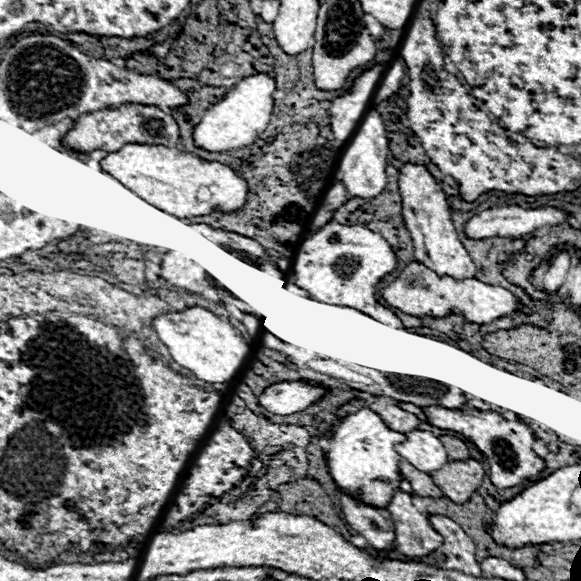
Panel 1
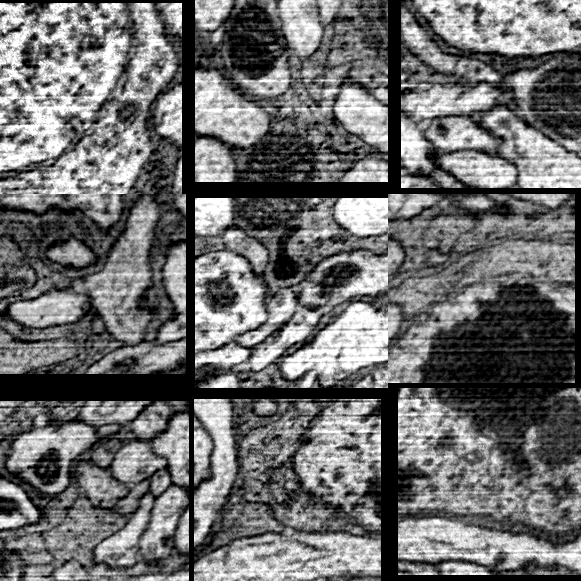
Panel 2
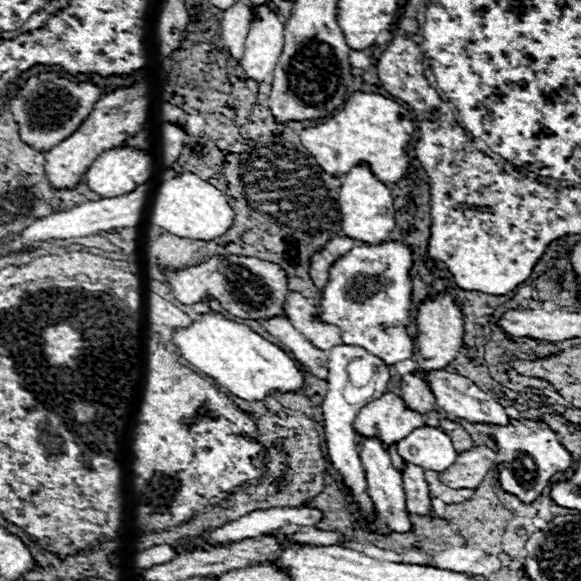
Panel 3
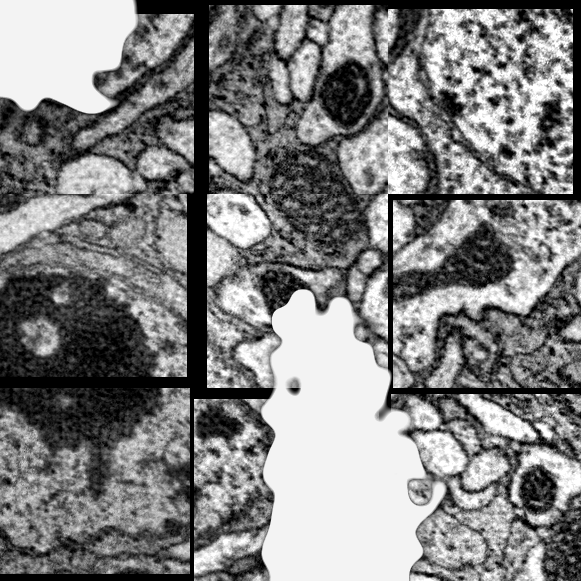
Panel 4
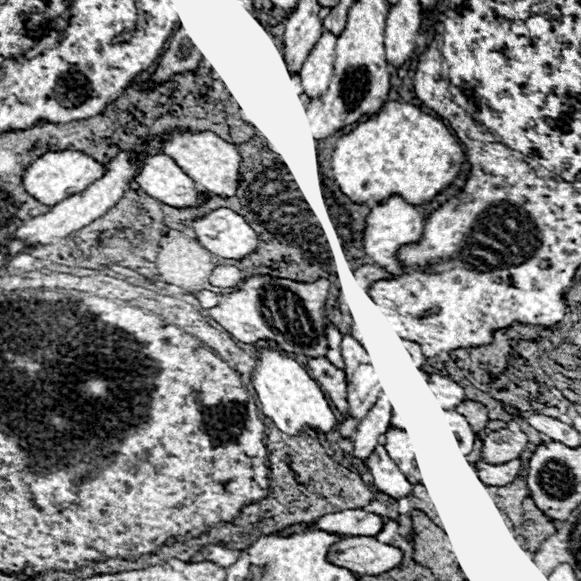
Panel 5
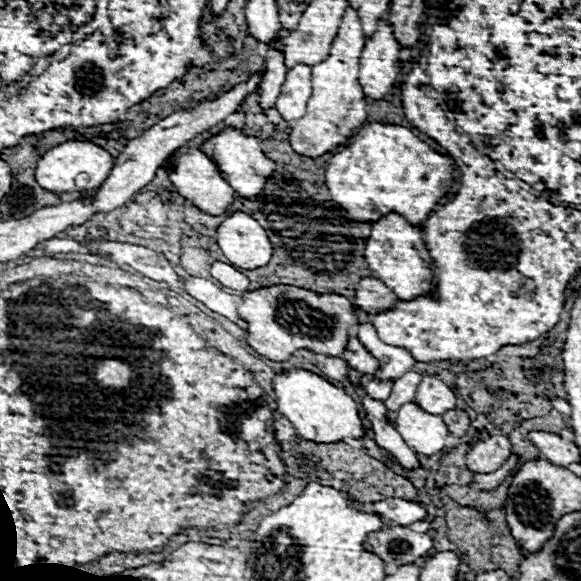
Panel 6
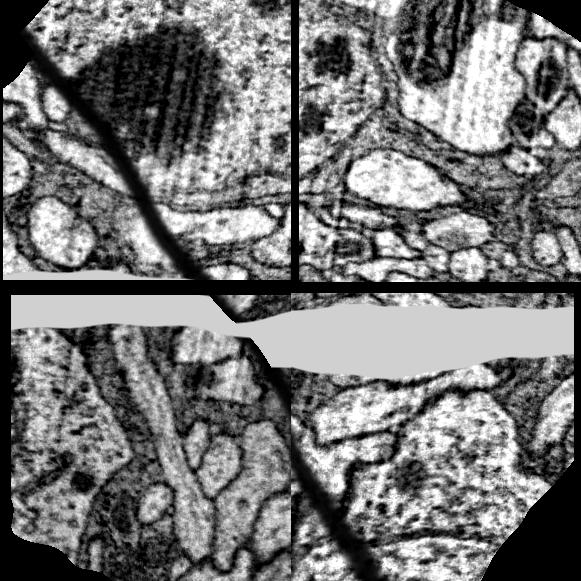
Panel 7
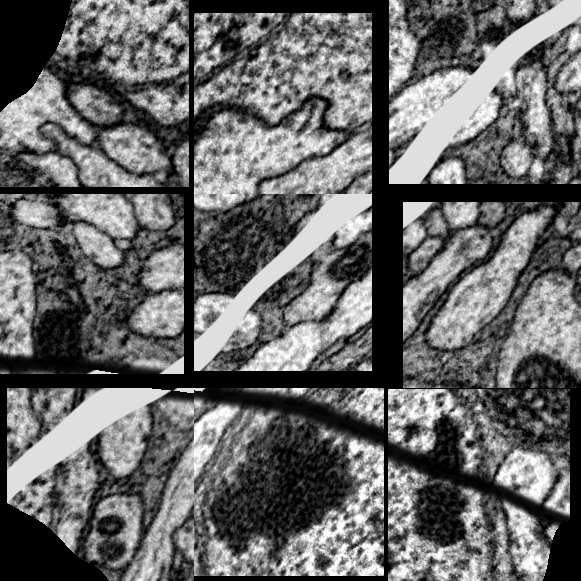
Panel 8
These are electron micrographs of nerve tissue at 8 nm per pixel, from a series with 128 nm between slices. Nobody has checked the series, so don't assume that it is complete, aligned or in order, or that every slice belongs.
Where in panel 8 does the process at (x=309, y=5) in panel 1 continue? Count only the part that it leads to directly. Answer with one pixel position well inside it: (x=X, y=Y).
(x=111, y=212)

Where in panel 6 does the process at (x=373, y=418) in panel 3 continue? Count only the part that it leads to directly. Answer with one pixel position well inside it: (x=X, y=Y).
(x=434, y=396)

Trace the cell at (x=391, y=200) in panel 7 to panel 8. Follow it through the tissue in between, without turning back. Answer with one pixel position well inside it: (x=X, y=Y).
(x=478, y=299)

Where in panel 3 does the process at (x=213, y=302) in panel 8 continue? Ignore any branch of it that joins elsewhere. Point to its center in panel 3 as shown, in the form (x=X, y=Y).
(x=190, y=207)

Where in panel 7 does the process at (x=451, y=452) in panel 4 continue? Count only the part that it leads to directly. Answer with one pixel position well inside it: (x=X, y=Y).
(x=463, y=231)

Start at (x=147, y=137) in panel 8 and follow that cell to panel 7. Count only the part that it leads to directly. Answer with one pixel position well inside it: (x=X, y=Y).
(x=285, y=514)

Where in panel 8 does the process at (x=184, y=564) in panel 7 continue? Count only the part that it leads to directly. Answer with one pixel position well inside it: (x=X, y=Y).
(x=60, y=169)

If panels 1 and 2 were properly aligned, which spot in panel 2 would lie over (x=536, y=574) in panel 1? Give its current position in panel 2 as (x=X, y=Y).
(x=24, y=568)

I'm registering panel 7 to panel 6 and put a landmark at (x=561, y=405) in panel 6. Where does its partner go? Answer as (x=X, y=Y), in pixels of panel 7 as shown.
(x=563, y=372)

